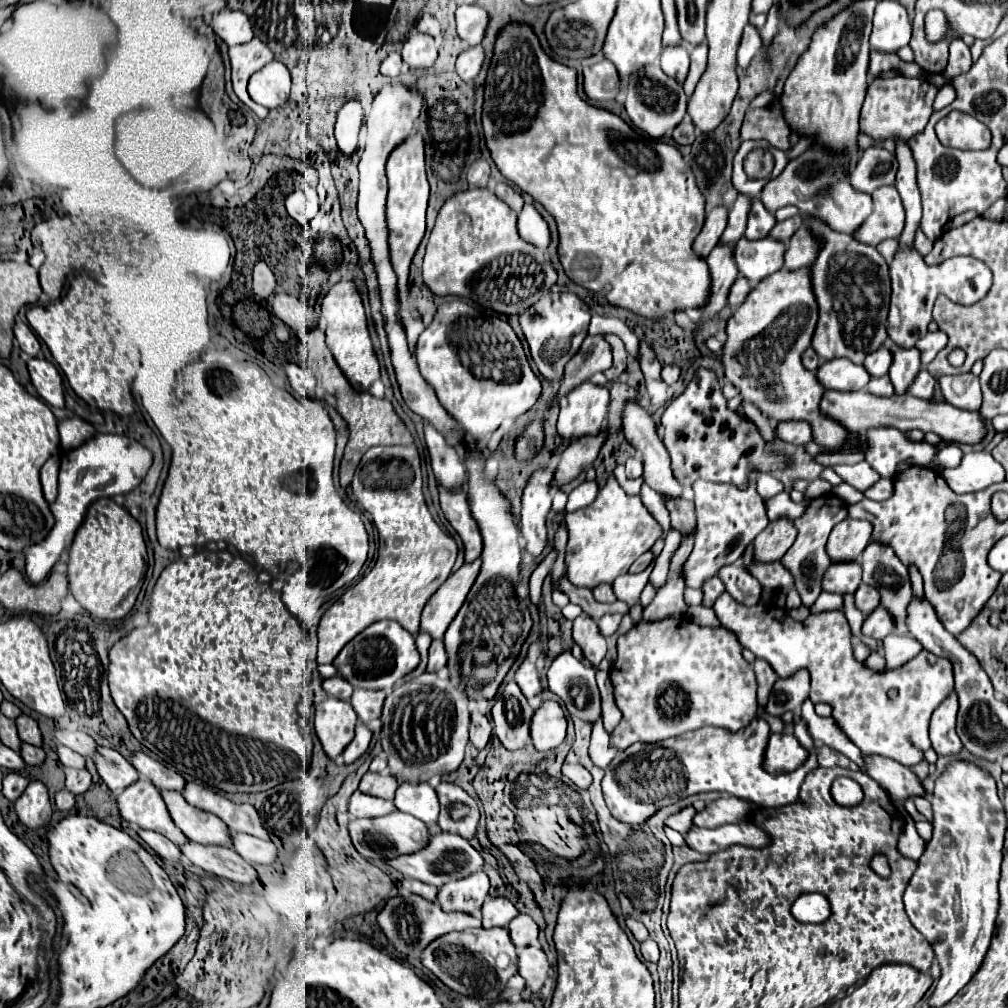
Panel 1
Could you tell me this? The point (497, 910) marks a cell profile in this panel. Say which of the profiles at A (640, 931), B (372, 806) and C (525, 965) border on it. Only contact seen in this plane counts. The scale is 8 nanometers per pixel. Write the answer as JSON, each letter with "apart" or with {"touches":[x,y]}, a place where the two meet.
{"A":"apart","B":"apart","C":"apart"}

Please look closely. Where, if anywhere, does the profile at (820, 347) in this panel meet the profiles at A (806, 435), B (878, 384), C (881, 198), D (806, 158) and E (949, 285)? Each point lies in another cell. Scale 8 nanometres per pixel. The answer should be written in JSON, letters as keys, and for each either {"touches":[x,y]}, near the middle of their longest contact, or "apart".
{"A":"apart","B":"apart","C":{"touches":[861,242]},"D":{"touches":[832,228]},"E":{"touches":[889,302]}}

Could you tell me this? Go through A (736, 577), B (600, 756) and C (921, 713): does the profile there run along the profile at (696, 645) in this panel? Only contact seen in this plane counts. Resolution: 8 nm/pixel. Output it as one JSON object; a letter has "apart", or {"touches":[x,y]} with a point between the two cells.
{"A":"apart","B":{"touches":[610,744]},"C":{"touches":[734,635]}}

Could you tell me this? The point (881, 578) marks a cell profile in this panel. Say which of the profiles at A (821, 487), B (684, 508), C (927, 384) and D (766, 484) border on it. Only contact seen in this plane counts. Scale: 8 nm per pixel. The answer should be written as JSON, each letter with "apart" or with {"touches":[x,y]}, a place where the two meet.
{"A":"apart","B":"apart","C":"apart","D":"apart"}

